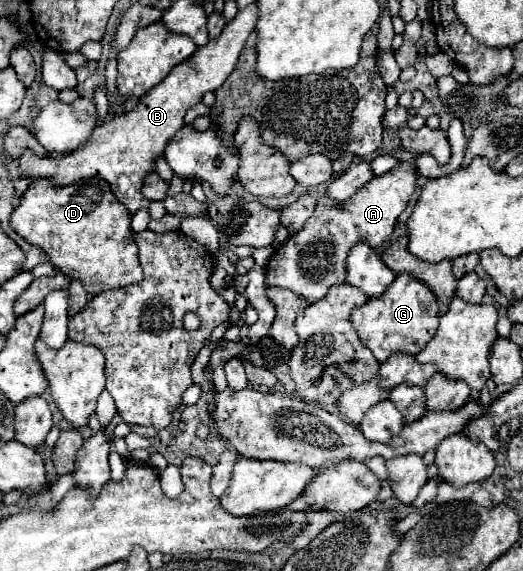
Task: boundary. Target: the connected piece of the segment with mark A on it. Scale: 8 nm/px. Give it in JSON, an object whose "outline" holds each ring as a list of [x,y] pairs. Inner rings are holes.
{"outline":[[[402,162],[394,172],[390,170],[382,176],[372,178],[350,200],[342,204],[334,204],[332,200],[328,200],[326,204],[318,204],[310,220],[304,224],[304,228],[294,236],[290,236],[288,242],[280,244],[270,256],[266,266],[266,288],[292,290],[310,304],[322,300],[328,288],[344,282],[346,256],[356,242],[364,242],[370,248],[376,248],[392,236],[396,220],[408,206],[414,190],[416,190],[416,170],[410,166],[410,162]],[[320,240],[326,246],[328,244],[332,246],[334,254],[330,256],[330,260],[328,252],[320,248]]]}

